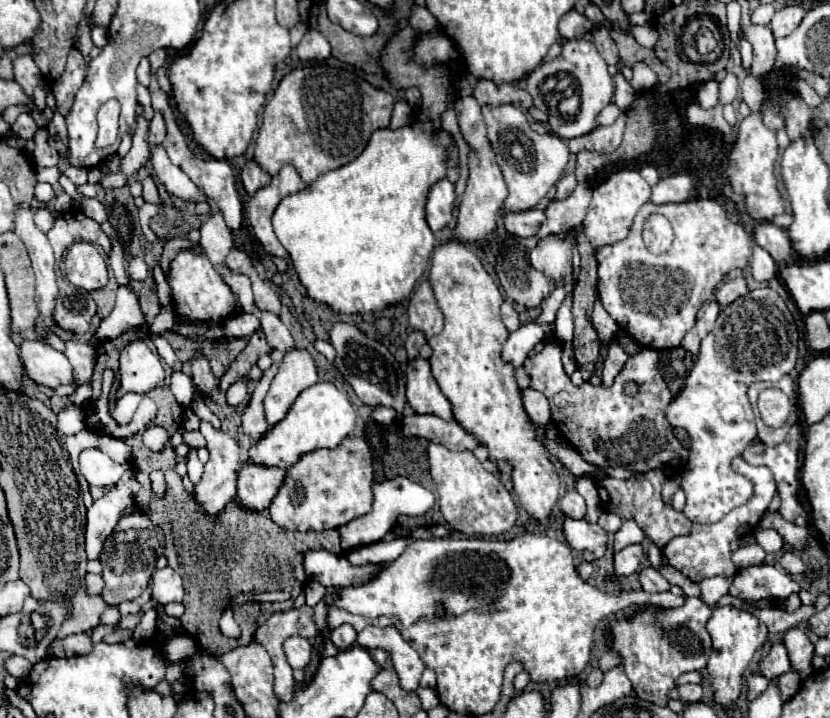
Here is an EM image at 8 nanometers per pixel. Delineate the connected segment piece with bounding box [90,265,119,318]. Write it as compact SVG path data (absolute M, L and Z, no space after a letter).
M109 265L108 273L108 277L110 278L108 284L90 293L97 304L97 315L100 316L100 318L106 318L106 316L112 312L116 301L117 289L119 287Z

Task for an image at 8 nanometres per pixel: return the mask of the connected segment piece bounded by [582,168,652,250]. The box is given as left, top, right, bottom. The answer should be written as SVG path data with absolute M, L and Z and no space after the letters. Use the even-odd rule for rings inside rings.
M628 168L614 172L606 182L602 182L594 190L588 214L586 214L584 224L582 224L582 230L584 230L588 242L592 244L594 250L598 250L598 246L612 246L614 242L620 242L622 238L626 238L626 234L632 228L634 216L650 200L650 190L652 188L638 172L628 170Z

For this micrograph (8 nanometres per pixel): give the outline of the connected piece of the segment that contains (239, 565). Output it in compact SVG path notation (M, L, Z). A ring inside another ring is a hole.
M134 436L130 440L126 440L134 452L132 452L132 464L138 472L138 480L142 484L138 496L136 496L136 506L148 516L152 522L158 522L158 526L164 532L166 538L166 552L164 556L168 558L168 564L182 576L184 580L184 614L180 618L182 622L182 630L186 630L190 636L196 638L196 642L200 644L202 650L206 650L208 654L224 654L230 652L232 648L246 644L240 640L232 640L222 636L222 632L218 630L218 618L222 616L228 600L232 596L236 596L236 592L266 592L266 590L288 590L288 592L296 592L300 590L300 586L304 586L304 582L308 580L302 560L306 556L306 552L310 550L330 550L332 554L342 554L342 548L338 544L338 532L336 530L322 530L322 532L288 532L278 528L266 512L254 512L254 510L246 510L242 508L238 502L230 502L230 506L226 506L226 510L222 510L222 514L216 514L214 518L210 518L210 514L206 514L202 510L202 506L198 506L198 500L194 498L192 492L186 492L182 478L176 474L174 470L174 448L170 444L166 444L160 452L152 452L150 448L146 448L140 440L140 436ZM152 470L162 470L166 476L166 492L164 496L158 496L152 492L152 482L148 478L148 474Z

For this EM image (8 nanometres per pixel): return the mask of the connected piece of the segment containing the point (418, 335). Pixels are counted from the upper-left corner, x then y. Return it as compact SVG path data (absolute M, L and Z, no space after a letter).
M418 330L418 332L412 332L408 338L406 338L406 352L408 352L408 358L416 358L420 348L426 344L426 336Z

